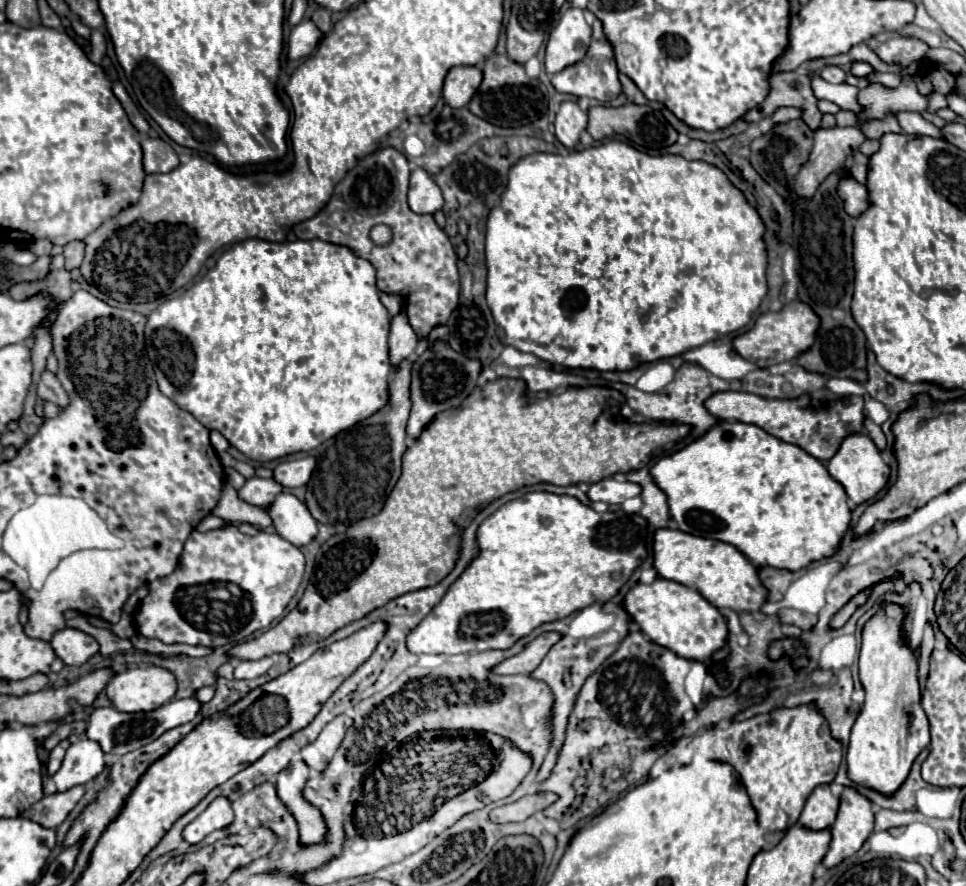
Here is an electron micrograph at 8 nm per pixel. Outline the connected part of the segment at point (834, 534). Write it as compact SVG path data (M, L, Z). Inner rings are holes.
M720 422L718 426L710 428L706 432L706 436L694 440L690 446L678 450L672 456L660 458L654 466L652 466L652 478L654 482L666 492L668 496L668 506L670 506L670 516L672 520L680 526L682 532L694 534L694 536L702 536L702 538L710 538L710 540L720 540L720 542L728 542L732 546L736 546L756 568L764 568L764 566L772 566L772 568L780 568L780 570L800 570L806 568L810 562L814 560L824 560L824 558L832 558L838 548L840 542L844 538L844 534L850 528L850 508L848 508L848 496L844 492L844 486L840 486L840 482L836 482L826 466L816 460L814 456L810 456L808 452L804 452L800 446L782 442L774 436L770 436L768 432L760 430L758 426L752 424L744 424L744 422Z

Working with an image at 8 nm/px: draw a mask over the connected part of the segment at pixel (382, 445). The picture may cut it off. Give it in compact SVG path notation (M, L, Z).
M407 359L400 363L390 382L388 404L384 408L314 450L318 464L312 472L312 480L308 482L304 504L318 522L348 526L362 518L374 516L384 508L384 500L400 478L402 454L408 448L406 422L412 404L411 369L412 363Z

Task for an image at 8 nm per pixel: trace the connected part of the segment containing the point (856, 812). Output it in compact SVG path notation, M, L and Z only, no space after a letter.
M844 788L840 796L840 810L836 822L830 828L830 848L822 860L826 868L838 866L842 860L856 854L864 840L872 834L874 814L868 798L858 794L854 788Z

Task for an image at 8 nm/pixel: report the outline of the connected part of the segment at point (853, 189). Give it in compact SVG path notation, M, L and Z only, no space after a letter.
M850 174L842 176L838 182L838 190L836 190L838 198L844 204L844 210L848 210L848 214L852 218L860 216L864 210L868 210L870 202L868 202L868 188L866 184L856 182Z

